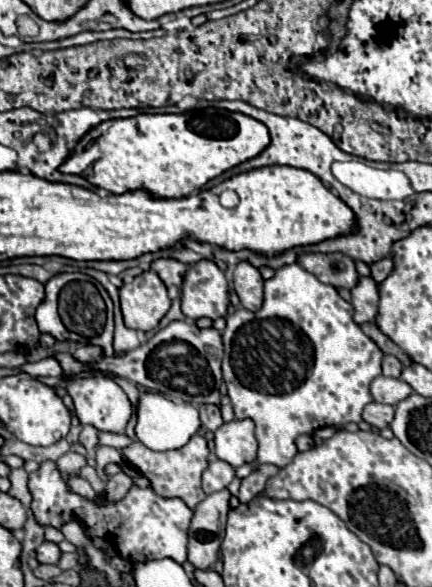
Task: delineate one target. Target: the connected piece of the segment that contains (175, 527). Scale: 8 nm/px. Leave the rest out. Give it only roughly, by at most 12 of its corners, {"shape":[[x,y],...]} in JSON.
{"shape":[[53,461],[29,473],[39,525],[69,519],[131,563],[187,561],[193,511],[131,485],[85,499]]}

